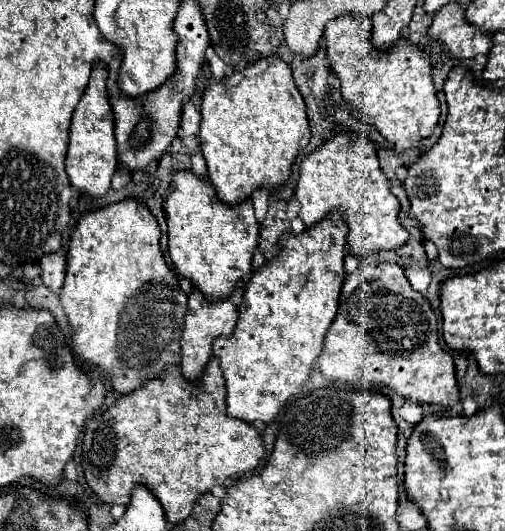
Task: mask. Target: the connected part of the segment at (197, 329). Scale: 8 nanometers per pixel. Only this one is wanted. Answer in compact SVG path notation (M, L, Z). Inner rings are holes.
M193 289L189 293L189 305L185 313L185 329L181 337L181 373L189 377L189 381L197 381L201 377L213 349L213 339L219 335L231 335L237 323L237 305L231 299L211 301L201 291Z

